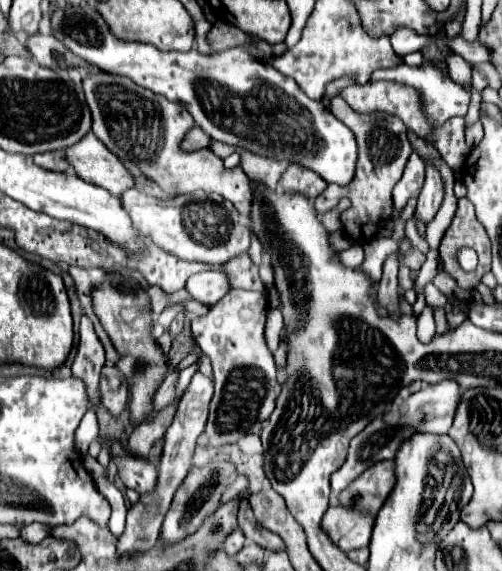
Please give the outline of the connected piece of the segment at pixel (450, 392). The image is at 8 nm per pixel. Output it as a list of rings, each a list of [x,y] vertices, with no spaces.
[[[443,381],[443,383],[437,383],[437,385],[427,385],[425,389],[409,395],[407,399],[397,397],[387,413],[373,419],[361,433],[357,433],[351,439],[347,461],[331,477],[333,493],[337,495],[339,491],[343,491],[353,479],[357,479],[365,469],[369,469],[377,461],[393,459],[395,451],[401,447],[401,443],[411,437],[411,431],[431,431],[431,433],[437,433],[437,435],[447,433],[451,423],[453,423],[459,401],[461,401],[461,387],[455,381]]]

